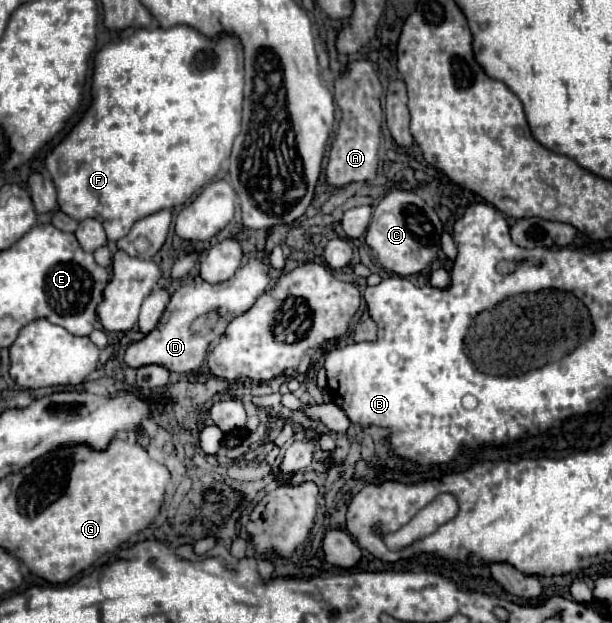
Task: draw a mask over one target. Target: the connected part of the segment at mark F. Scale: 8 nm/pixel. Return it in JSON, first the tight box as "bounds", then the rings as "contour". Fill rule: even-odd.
{"bounds":[45,25,243,241],"contour":[[[175,25],[171,29],[161,29],[156,27],[150,29],[138,29],[128,38],[123,38],[115,42],[107,43],[105,47],[101,47],[95,55],[93,61],[93,103],[91,107],[85,111],[83,119],[69,131],[69,135],[63,139],[63,143],[59,143],[55,149],[51,149],[51,153],[45,157],[45,167],[51,173],[51,179],[55,183],[57,189],[57,201],[59,207],[65,215],[73,217],[75,221],[83,221],[87,217],[99,219],[105,227],[107,239],[109,241],[119,241],[123,235],[127,235],[127,231],[133,227],[135,221],[161,211],[161,209],[173,209],[183,205],[195,191],[199,191],[203,185],[207,185],[209,181],[213,181],[213,177],[217,175],[221,161],[229,157],[231,153],[231,145],[233,139],[237,137],[237,133],[241,131],[241,105],[243,105],[243,51],[241,51],[241,43],[235,37],[223,37],[217,41],[201,35],[199,31],[185,27],[185,25]]]}

